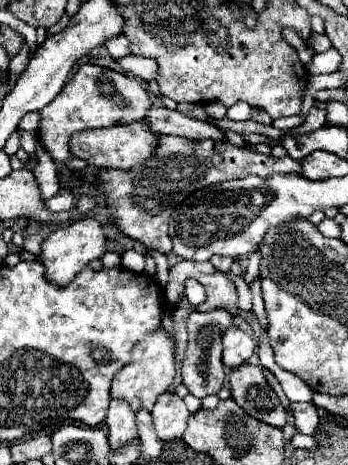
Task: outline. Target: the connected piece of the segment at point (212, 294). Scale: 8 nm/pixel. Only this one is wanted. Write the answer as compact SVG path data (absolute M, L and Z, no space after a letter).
M181 261L169 269L169 279L165 285L165 297L169 303L175 303L183 295L183 283L189 277L197 279L207 291L207 301L201 305L201 311L219 309L223 305L229 313L241 313L237 307L235 285L227 279L225 273L219 273L209 261L205 263Z

